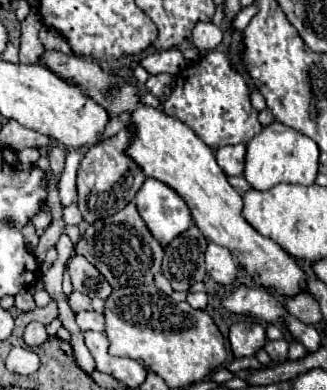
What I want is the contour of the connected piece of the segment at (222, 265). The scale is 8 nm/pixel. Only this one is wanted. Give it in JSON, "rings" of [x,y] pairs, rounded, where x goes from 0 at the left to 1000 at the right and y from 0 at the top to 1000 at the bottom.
{"rings":[[[636,623],[636,638],[630,638],[624,659],[630,659],[636,705],[673,731],[709,731],[709,721],[722,715],[728,674],[709,659],[703,638],[673,633],[661,623]]]}

